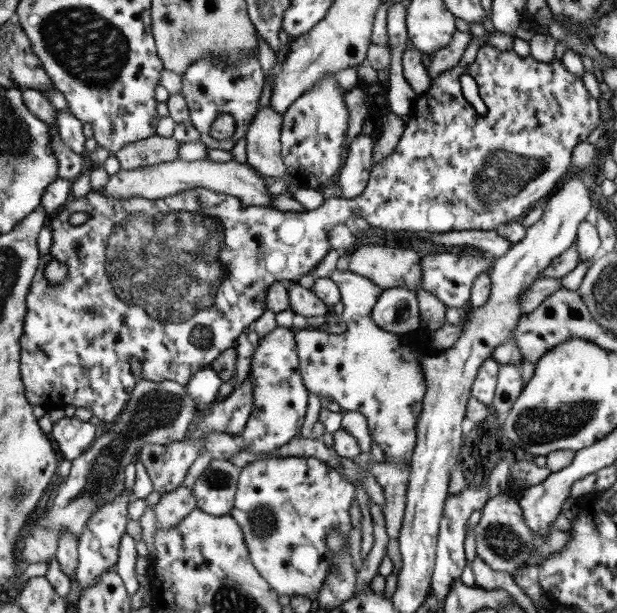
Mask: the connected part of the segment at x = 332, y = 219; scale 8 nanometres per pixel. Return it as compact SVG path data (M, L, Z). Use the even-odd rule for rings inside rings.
M482 44L473 63L466 67L456 65L453 69L444 71L432 79L430 88L416 97L413 103L410 119L405 128L403 137L400 139L398 146L389 157L382 159L372 170L372 175L367 189L359 197L347 199L344 196L330 197L324 200L324 203L317 209L304 212L282 212L274 207L245 205L239 198L214 192L206 188L193 188L180 194L150 200L142 197L132 197L129 199L117 199L116 197L107 197L107 194L101 190L93 190L80 198L74 198L66 204L60 214L50 226L53 230L53 243L49 254L44 254L39 272L36 273L35 280L31 288L31 293L27 296L27 320L25 322L25 331L22 338L22 374L23 382L27 387L27 398L33 406L46 406L50 408L53 405L76 406L90 410L93 415L98 416L102 422L114 424L120 414L128 407L133 390L138 386L140 379L153 382L165 382L173 380L179 382L182 386L187 386L194 374L198 373L210 362L214 362L226 348L233 348L235 342L242 336L242 333L265 313L267 302L267 292L272 284L281 280L299 281L306 276L311 270L320 264L324 256L333 249L329 234L335 226L340 224L351 224L353 218L361 216L371 227L378 231L386 230L409 230L410 232L430 231L430 232L448 232L461 230L496 230L500 224L507 224L512 221L518 221L520 216L526 215L528 210L532 210L544 196L550 196L552 192L557 192L559 188L569 179L572 171L572 159L574 149L578 144L588 140L588 136L596 130L600 119L600 102L594 98L588 88L584 86L582 79L570 70L566 70L561 61L542 62L536 60L532 55L523 57L518 56L514 51L502 51ZM469 74L474 78L478 86L479 96L484 100L487 107L485 114L478 114L474 106L464 98L462 94L462 84L460 76ZM74 212L86 212L89 218L86 222L73 226L70 224L70 216ZM59 260L68 267L68 280L64 284L52 284L46 276L46 267L53 261ZM135 356L142 364L140 376L136 378L132 374L130 358Z

